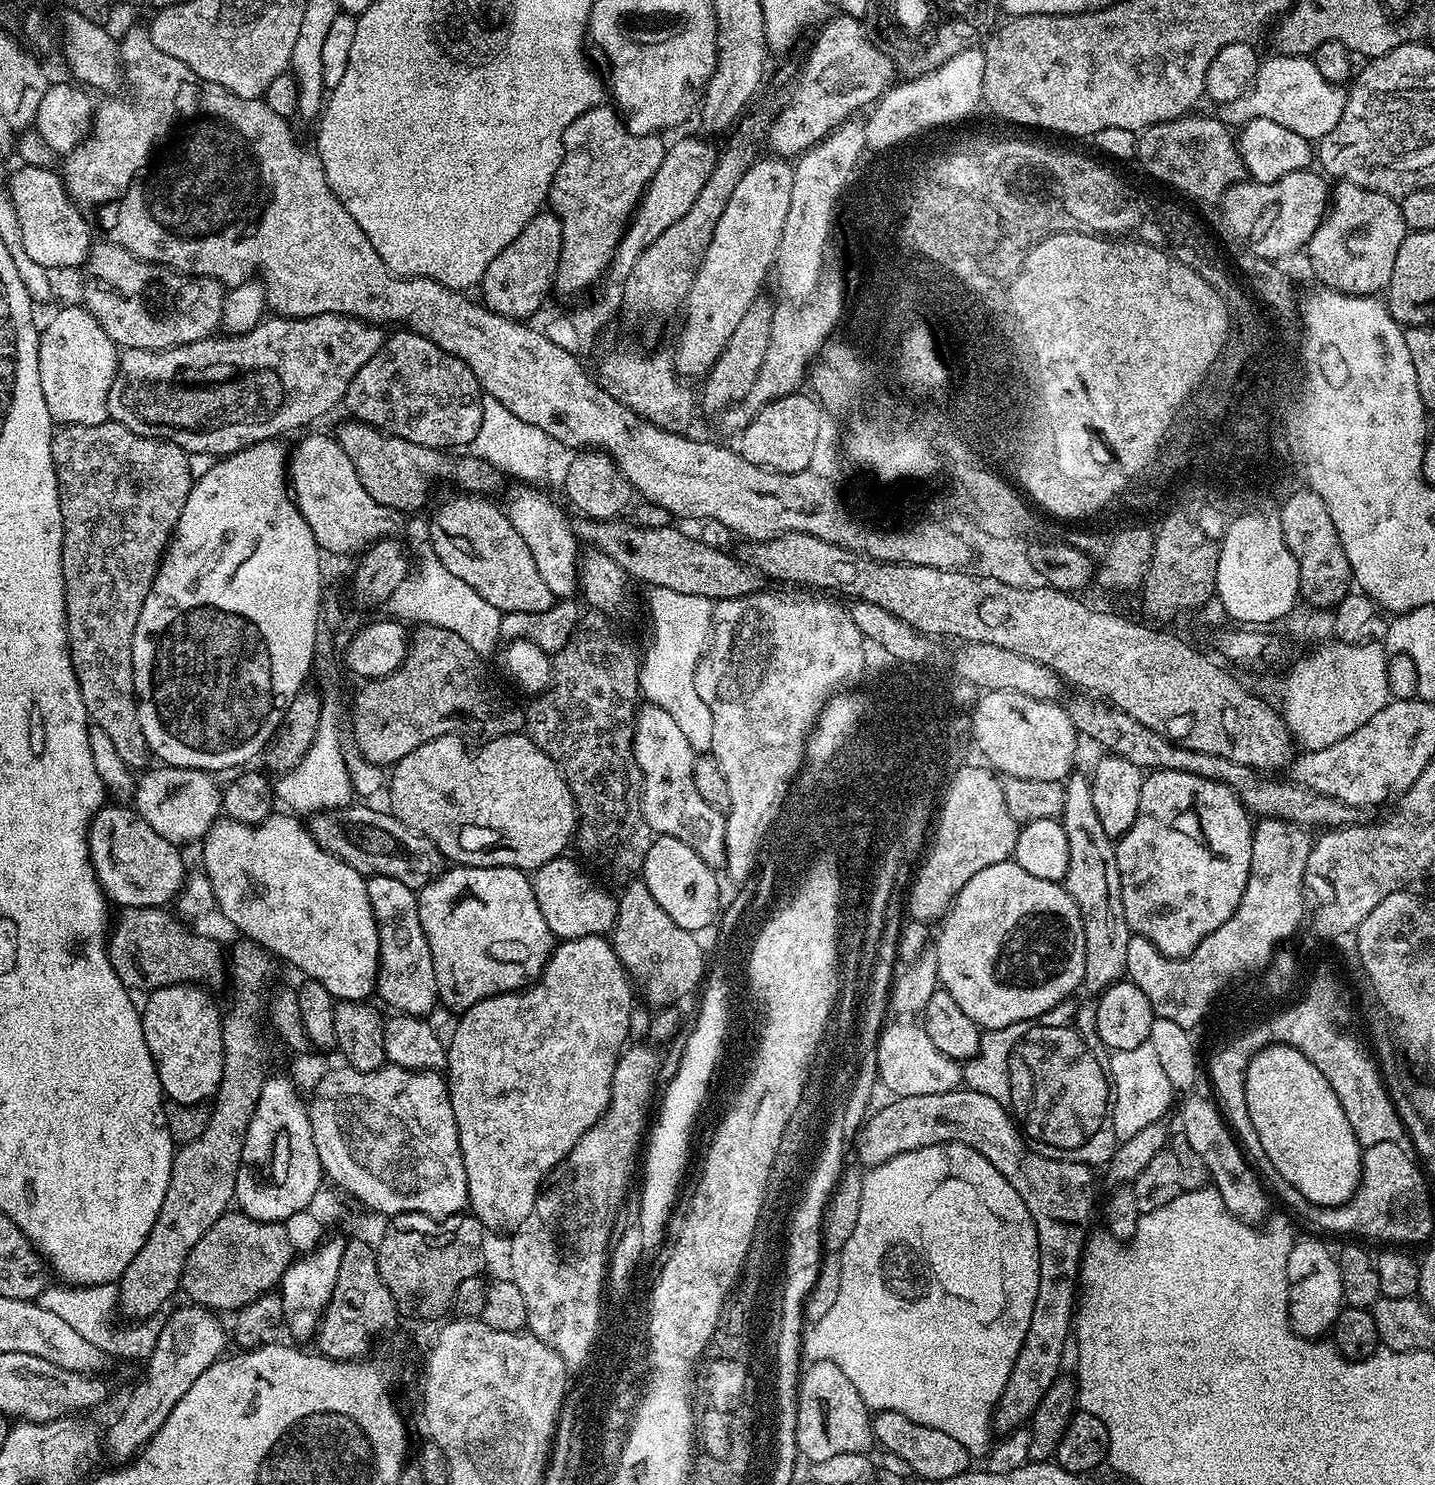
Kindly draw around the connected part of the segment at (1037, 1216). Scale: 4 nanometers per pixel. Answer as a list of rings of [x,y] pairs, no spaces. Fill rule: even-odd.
[[[959,1088],[950,1092],[943,1092],[942,1094],[918,1094],[917,1096],[897,1096],[895,1098],[889,1099],[889,1104],[885,1108],[880,1108],[876,1113],[869,1115],[867,1117],[866,1123],[863,1125],[862,1133],[860,1139],[860,1160],[864,1166],[875,1166],[877,1164],[884,1164],[892,1156],[897,1156],[898,1154],[906,1154],[907,1152],[913,1152],[919,1148],[925,1148],[926,1146],[934,1146],[935,1144],[945,1144],[949,1143],[962,1144],[970,1146],[971,1149],[978,1151],[982,1154],[984,1158],[1000,1174],[1006,1179],[1006,1182],[1010,1182],[1010,1186],[1013,1186],[1014,1190],[1018,1192],[1018,1196],[1022,1198],[1024,1209],[1026,1212],[1030,1213],[1033,1228],[1036,1231],[1036,1237],[1038,1238],[1039,1244],[1039,1286],[1044,1288],[1044,1284],[1052,1284],[1052,1288],[1060,1288],[1060,1284],[1068,1284],[1068,1296],[1075,1293],[1078,1288],[1077,1276],[1079,1275],[1080,1257],[1083,1255],[1083,1244],[1086,1239],[1086,1232],[1080,1228],[1079,1224],[1082,1223],[1088,1216],[1090,1208],[1092,1206],[1092,1172],[1093,1169],[1087,1165],[1076,1162],[1066,1162],[1062,1159],[1052,1159],[1046,1158],[1044,1155],[1038,1154],[1034,1149],[1032,1149],[1028,1141],[1024,1139],[1021,1135],[1019,1128],[1017,1127],[1014,1119],[1008,1114],[1006,1109],[999,1105],[994,1098],[987,1097],[986,1094],[980,1094],[978,1091],[974,1091],[969,1088]]]

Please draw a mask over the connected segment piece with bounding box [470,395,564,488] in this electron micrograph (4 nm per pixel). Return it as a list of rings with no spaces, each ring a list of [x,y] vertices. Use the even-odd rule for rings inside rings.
[[[485,395],[483,400],[482,424],[478,428],[478,434],[473,438],[470,445],[471,455],[485,461],[497,471],[510,474],[520,478],[522,482],[541,484],[548,479],[548,482],[556,488],[563,487],[564,475],[550,475],[552,466],[552,441],[544,430],[524,422],[517,418],[510,410],[503,406],[502,402],[493,396]]]

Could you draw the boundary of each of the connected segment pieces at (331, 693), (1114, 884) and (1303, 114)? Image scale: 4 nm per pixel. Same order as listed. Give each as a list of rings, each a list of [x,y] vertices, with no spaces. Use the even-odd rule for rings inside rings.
[[[327,681],[322,688],[318,730],[310,750],[290,771],[281,773],[274,784],[275,797],[297,813],[315,814],[322,811],[335,811],[347,807],[354,798],[352,779],[345,766],[344,746],[340,744],[338,718],[340,716],[340,694],[335,681]]]
[[[1076,770],[1063,781],[1063,785],[1064,808],[1058,819],[1066,830],[1070,866],[1062,883],[1072,895],[1072,901],[1076,903],[1080,916],[1084,919],[1086,966],[1082,988],[1083,991],[1099,994],[1126,973],[1126,942],[1130,929],[1122,910],[1122,882],[1118,874],[1116,846],[1113,837],[1102,830],[1098,810],[1094,810],[1091,779]]]
[[[1272,54],[1268,61],[1256,69],[1256,78],[1247,92],[1241,92],[1223,105],[1222,119],[1229,126],[1243,126],[1251,120],[1270,118],[1294,134],[1302,134],[1309,142],[1319,142],[1342,118],[1346,106],[1347,91],[1339,84],[1331,84],[1318,74],[1315,59],[1306,56],[1282,56]]]

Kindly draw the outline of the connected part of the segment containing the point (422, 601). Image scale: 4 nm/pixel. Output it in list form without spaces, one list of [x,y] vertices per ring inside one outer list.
[[[428,554],[420,564],[420,569],[413,571],[402,582],[402,586],[398,586],[398,590],[394,590],[394,594],[388,599],[386,608],[392,612],[393,617],[399,618],[401,621],[416,620],[420,624],[433,624],[439,628],[446,630],[454,630],[454,634],[458,634],[458,638],[462,638],[466,642],[470,642],[470,646],[475,652],[481,654],[489,654],[501,643],[500,634],[500,617],[501,612],[494,606],[490,606],[490,602],[486,602],[486,598],[482,598],[474,590],[470,590],[470,586],[466,586],[466,582],[462,582],[462,578],[458,578],[454,574],[450,574],[450,570],[446,570],[446,566],[442,566],[442,562],[438,562],[436,557]]]

